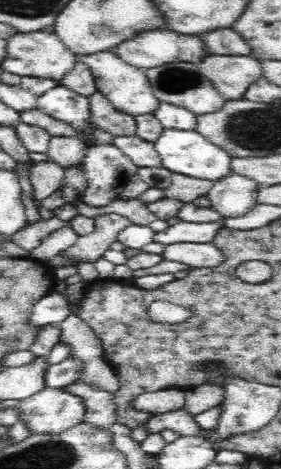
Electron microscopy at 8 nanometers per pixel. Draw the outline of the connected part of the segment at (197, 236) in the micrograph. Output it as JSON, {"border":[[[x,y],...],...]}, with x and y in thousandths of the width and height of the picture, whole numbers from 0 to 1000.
{"border":[[[641,471],[577,495],[552,497],[548,516],[601,522],[630,516],[758,516],[769,497],[797,486],[794,473],[662,473]]]}

